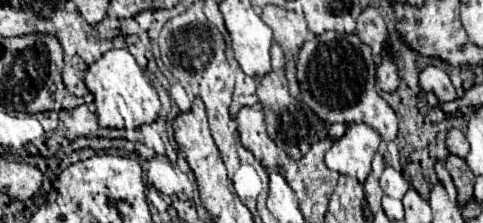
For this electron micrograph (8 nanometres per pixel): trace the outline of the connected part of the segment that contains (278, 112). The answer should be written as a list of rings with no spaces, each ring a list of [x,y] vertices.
[[[277,44],[271,46],[271,66],[273,66],[273,72],[263,76],[259,80],[259,88],[257,88],[257,96],[263,106],[263,114],[265,114],[267,132],[279,148],[283,148],[293,160],[299,160],[301,156],[305,156],[309,152],[309,148],[313,144],[327,138],[329,124],[325,120],[321,120],[305,102],[301,102],[289,94],[287,78],[285,78],[285,56]]]

